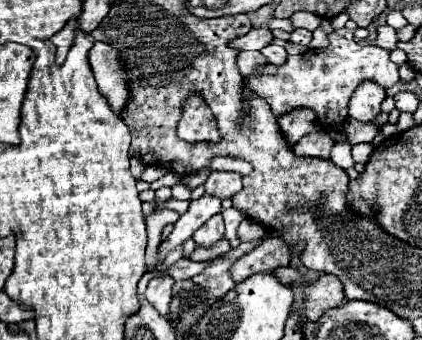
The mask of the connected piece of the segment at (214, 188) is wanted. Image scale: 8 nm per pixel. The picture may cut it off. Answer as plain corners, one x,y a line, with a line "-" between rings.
211,173
205,181
205,191
221,199
231,199
241,191
241,179
243,177
239,173

